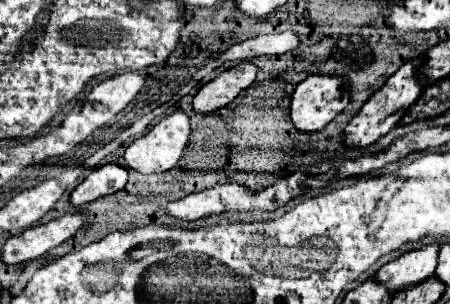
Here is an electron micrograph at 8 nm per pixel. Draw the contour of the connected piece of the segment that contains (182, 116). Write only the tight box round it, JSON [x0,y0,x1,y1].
[124,109,190,175]

